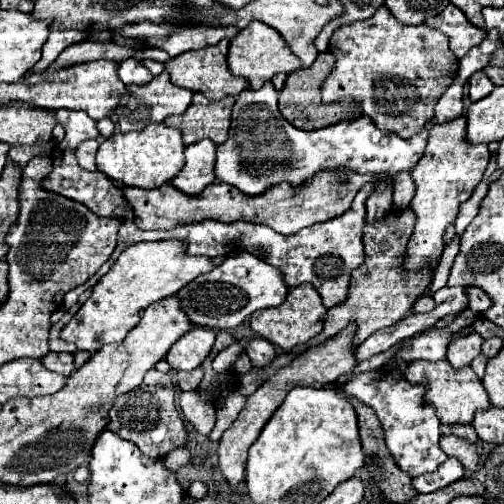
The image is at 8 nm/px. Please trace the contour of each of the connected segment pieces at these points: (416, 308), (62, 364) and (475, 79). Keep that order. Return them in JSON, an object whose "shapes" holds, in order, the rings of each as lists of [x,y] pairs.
{"shapes":[[[[422,295],[416,299],[416,303],[412,305],[410,313],[426,313],[426,311],[432,311],[434,309],[434,299],[432,295]]],[[[48,353],[40,359],[40,363],[54,371],[54,373],[62,373],[62,375],[70,375],[70,371],[74,369],[74,355],[72,353]]],[[[474,73],[470,79],[468,79],[468,85],[470,85],[470,101],[480,101],[482,97],[490,95],[490,91],[494,91],[494,83],[482,73]]]]}

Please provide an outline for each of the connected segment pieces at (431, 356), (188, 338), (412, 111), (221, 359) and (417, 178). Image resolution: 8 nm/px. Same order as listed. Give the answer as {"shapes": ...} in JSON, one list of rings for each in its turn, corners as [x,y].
{"shapes":[[[[466,309],[466,311],[462,311],[462,315],[458,315],[454,319],[452,325],[448,325],[444,329],[438,329],[438,331],[424,333],[424,335],[408,341],[396,353],[396,357],[404,359],[408,363],[414,361],[414,359],[424,359],[424,361],[440,361],[440,359],[446,359],[446,347],[448,347],[452,335],[458,333],[462,327],[468,327],[476,317],[478,317],[478,313]]],[[[192,327],[186,335],[182,335],[182,339],[178,339],[170,347],[166,361],[176,371],[180,371],[180,369],[192,371],[192,369],[200,367],[202,361],[210,355],[214,339],[216,339],[214,331],[202,329],[202,327]]],[[[382,5],[370,19],[344,25],[334,31],[328,51],[336,57],[336,65],[322,83],[324,103],[334,103],[342,97],[354,97],[360,103],[364,115],[368,115],[380,131],[396,133],[398,137],[414,137],[428,121],[432,121],[438,99],[458,73],[458,59],[450,51],[448,39],[442,35],[442,31],[430,29],[424,23],[414,27],[402,25],[394,19],[394,15],[390,15],[386,5]]],[[[234,341],[230,347],[226,347],[224,351],[220,351],[214,359],[214,371],[216,373],[226,373],[226,371],[232,371],[234,363],[238,361],[238,355],[242,353],[242,347],[238,341]]],[[[458,117],[448,123],[432,125],[428,135],[428,145],[412,169],[412,179],[416,183],[416,195],[410,203],[410,209],[416,215],[416,227],[406,247],[406,257],[402,263],[404,271],[434,271],[440,263],[444,251],[444,231],[454,223],[458,209],[464,201],[470,199],[472,191],[480,183],[488,165],[488,147],[486,145],[468,145],[466,143],[466,119]]]]}

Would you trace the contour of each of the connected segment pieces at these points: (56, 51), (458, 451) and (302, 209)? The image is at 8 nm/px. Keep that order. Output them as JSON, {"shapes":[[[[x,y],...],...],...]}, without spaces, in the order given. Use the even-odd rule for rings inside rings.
{"shapes":[[[[52,31],[50,33],[50,39],[46,41],[46,47],[42,47],[42,59],[26,75],[42,73],[50,63],[54,63],[54,59],[60,55],[62,49],[66,49],[68,45],[80,43],[84,39],[86,39],[86,35],[82,31]]],[[[444,435],[440,439],[440,447],[442,451],[448,455],[448,457],[454,457],[458,459],[464,469],[466,469],[466,475],[474,473],[476,471],[476,465],[478,465],[478,451],[474,445],[470,445],[468,441],[456,437],[456,435]]],[[[320,173],[306,187],[292,189],[288,183],[280,183],[258,197],[248,197],[224,183],[212,183],[198,195],[184,195],[178,189],[174,189],[170,183],[158,189],[124,187],[122,191],[126,195],[126,201],[134,209],[138,229],[162,231],[162,229],[174,229],[178,225],[188,225],[194,221],[216,219],[224,223],[232,223],[232,221],[260,223],[260,225],[272,227],[274,231],[282,235],[290,235],[290,233],[300,231],[302,227],[310,227],[314,223],[320,223],[320,221],[326,221],[330,217],[344,213],[350,207],[354,195],[360,191],[360,187],[366,181],[370,181],[370,177],[350,175],[348,181],[338,181],[330,177],[330,173]]]]}

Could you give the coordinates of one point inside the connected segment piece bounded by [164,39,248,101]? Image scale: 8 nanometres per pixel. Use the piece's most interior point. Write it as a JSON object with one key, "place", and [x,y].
{"place":[206,70]}

